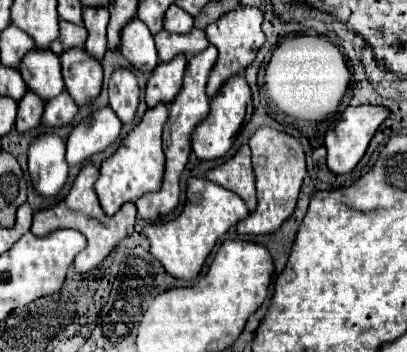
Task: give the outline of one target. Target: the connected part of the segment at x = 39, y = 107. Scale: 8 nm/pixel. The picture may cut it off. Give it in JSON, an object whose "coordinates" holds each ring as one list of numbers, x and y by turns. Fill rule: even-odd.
{"coordinates":[[27,92,23,96,23,100,19,102,19,110,17,110,17,132,19,134,25,134,33,128,37,128,41,124,41,116,43,116,43,108,45,108,45,102,33,94,33,92]]}

